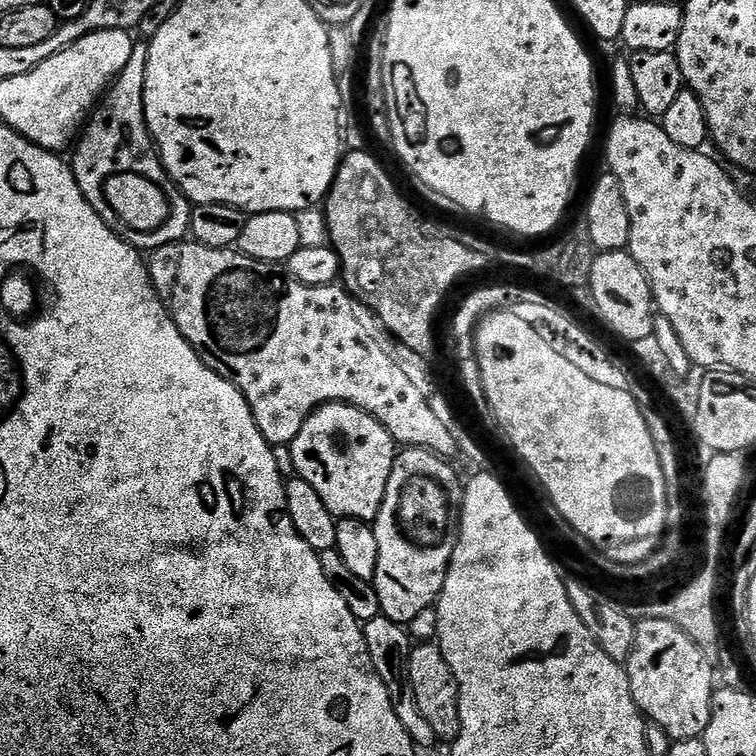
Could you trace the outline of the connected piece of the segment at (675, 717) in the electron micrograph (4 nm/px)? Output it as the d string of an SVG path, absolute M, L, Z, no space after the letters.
M641 619L636 625L634 650L626 667L634 702L645 718L658 722L674 742L703 737L712 717L714 666L682 629L669 620Z

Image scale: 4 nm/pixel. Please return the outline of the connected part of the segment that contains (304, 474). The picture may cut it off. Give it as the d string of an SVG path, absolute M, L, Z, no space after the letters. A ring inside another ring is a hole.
M321 404L309 416L302 430L298 430L298 434L292 439L291 448L296 476L314 486L318 498L326 502L333 516L345 520L375 521L382 506L382 498L386 498L386 482L390 482L390 470L398 455L398 445L369 412L363 412L353 404Z

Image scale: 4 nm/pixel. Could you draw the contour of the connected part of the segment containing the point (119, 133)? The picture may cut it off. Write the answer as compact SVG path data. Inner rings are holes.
M136 42L130 62L117 74L102 99L96 104L86 127L75 141L76 153L70 156L70 167L76 176L78 186L87 200L91 200L100 217L108 223L119 223L117 212L109 213L108 200L102 197L102 186L112 176L134 174L137 183L155 186L158 182L170 183L172 188L172 236L170 244L183 241L190 232L190 218L193 205L180 188L168 177L168 171L160 162L160 153L156 151L156 142L146 122L144 109L144 87L146 86L146 62L148 61L148 44Z

